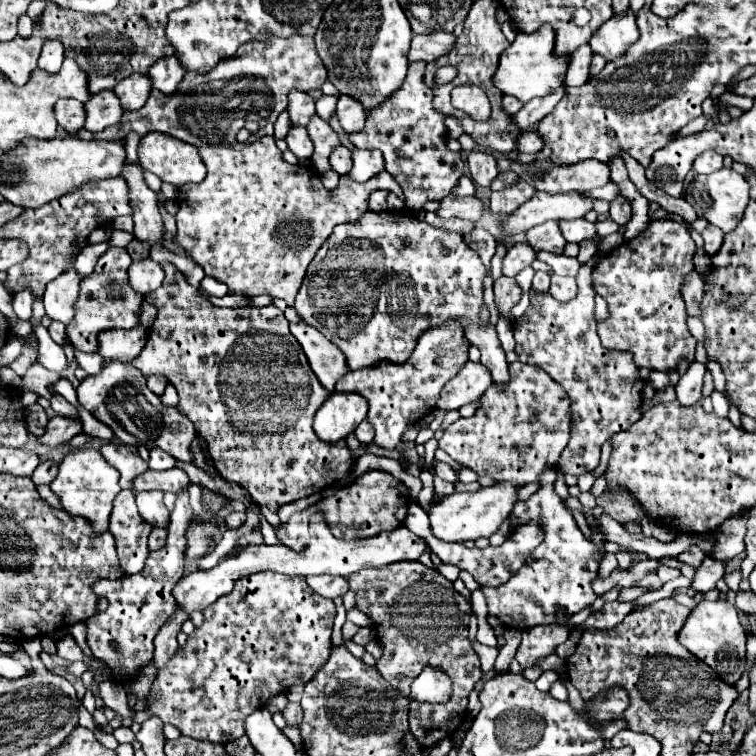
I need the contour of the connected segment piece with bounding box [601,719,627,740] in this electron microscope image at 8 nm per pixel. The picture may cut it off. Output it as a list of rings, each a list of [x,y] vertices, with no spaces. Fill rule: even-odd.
[[[617,719],[612,723],[604,725],[601,735],[604,740],[611,740],[620,730],[626,728],[626,722],[622,719]]]

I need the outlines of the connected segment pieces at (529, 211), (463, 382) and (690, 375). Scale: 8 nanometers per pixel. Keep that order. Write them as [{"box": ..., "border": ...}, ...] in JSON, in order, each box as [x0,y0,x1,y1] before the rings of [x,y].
[{"box":[504,193,596,236],"border":[[[536,193],[506,219],[504,231],[507,236],[528,231],[546,221],[584,217],[594,209],[594,203],[596,199],[584,193]]]},{"box":[438,361,492,409],"border":[[[468,361],[462,367],[462,371],[456,377],[452,377],[446,383],[446,387],[442,389],[438,407],[440,409],[458,409],[466,403],[478,401],[490,385],[492,385],[490,369],[486,369],[480,363]]]},{"box":[676,361,706,405],"border":[[[694,361],[694,365],[688,367],[688,371],[680,377],[676,383],[676,399],[682,405],[696,405],[702,399],[702,379],[704,379],[706,367],[700,361]]]}]

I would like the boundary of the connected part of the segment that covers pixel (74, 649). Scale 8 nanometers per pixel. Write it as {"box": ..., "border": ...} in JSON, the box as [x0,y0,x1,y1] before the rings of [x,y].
{"box":[56,637,86,661],"border":[[[72,637],[60,639],[56,643],[56,647],[58,647],[58,655],[62,659],[66,659],[66,661],[82,661],[82,659],[86,659],[86,655],[82,653],[82,649],[76,645],[76,641]]]}

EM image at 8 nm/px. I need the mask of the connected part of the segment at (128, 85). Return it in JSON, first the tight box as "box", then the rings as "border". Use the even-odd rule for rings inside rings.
{"box":[114,73,152,109],"border":[[[136,73],[134,77],[126,77],[126,81],[120,81],[114,87],[114,93],[118,95],[124,109],[140,109],[146,103],[150,89],[152,89],[150,77]]]}

